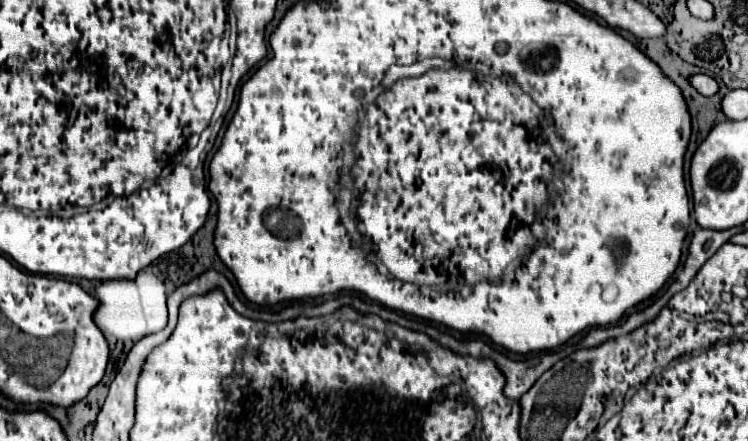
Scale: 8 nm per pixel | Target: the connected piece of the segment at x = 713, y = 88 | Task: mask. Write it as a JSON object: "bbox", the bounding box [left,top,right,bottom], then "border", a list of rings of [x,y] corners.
{"bbox":[690,75,718,97],"border":[[[694,75],[690,77],[690,83],[706,97],[712,97],[718,93],[718,81],[712,79],[710,75]]]}

